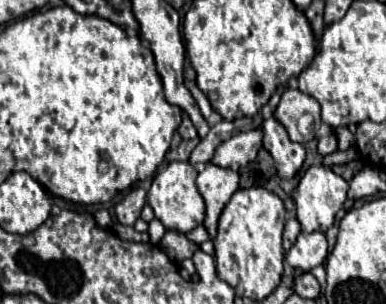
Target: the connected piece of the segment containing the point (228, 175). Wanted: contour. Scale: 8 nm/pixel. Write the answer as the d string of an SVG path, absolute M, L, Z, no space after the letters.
M206 163L206 167L198 173L196 185L200 195L206 201L206 219L204 219L204 227L208 229L210 237L216 235L216 225L218 225L218 217L224 209L224 205L228 203L228 199L234 195L234 191L238 189L238 181L240 175L228 167L220 167L214 163Z

